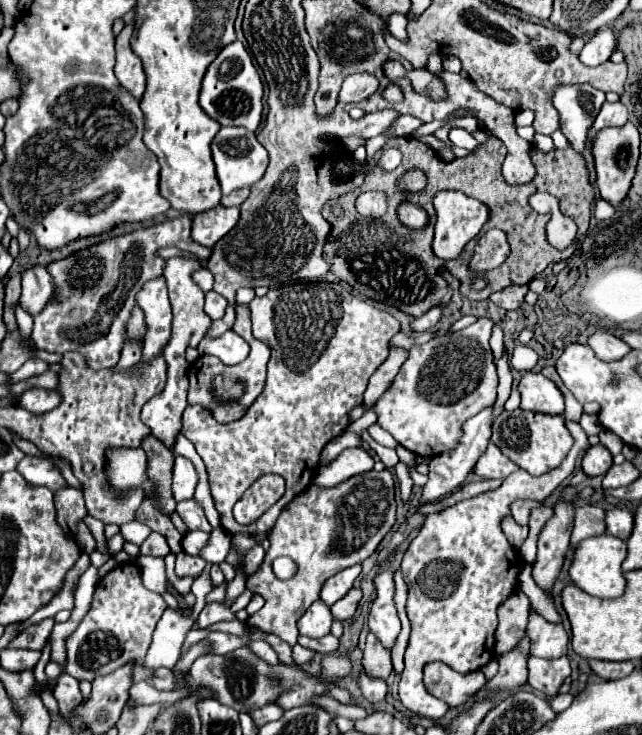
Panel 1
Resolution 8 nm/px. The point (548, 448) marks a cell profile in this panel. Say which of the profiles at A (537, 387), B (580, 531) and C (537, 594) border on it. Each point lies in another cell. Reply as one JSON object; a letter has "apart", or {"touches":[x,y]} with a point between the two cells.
{"A":{"touches":[540,412]},"B":"apart","C":"apart"}

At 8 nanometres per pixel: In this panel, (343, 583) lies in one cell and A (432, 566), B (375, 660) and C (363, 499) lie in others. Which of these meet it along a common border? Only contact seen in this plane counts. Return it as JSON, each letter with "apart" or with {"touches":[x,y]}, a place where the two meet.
{"A":"apart","B":"apart","C":{"touches":[334,575]}}

